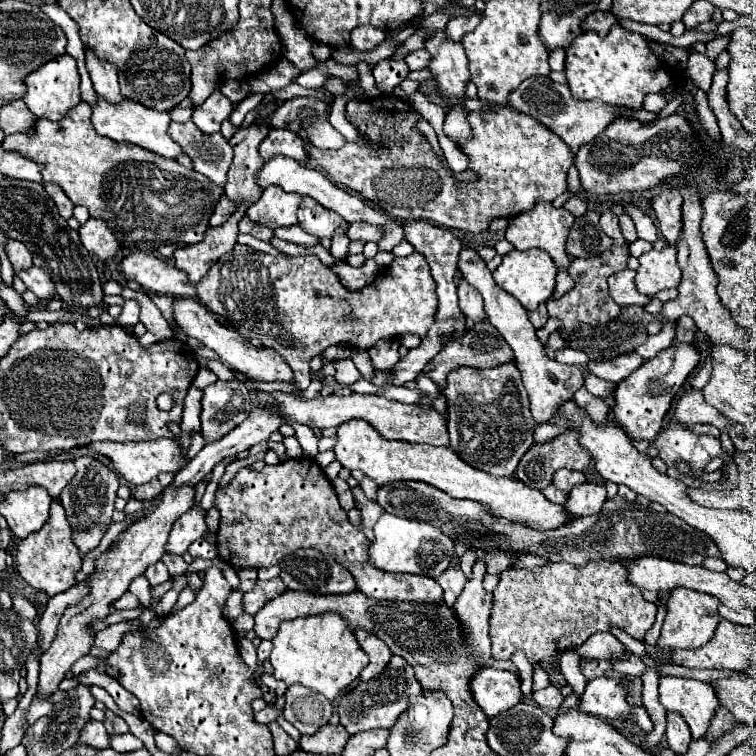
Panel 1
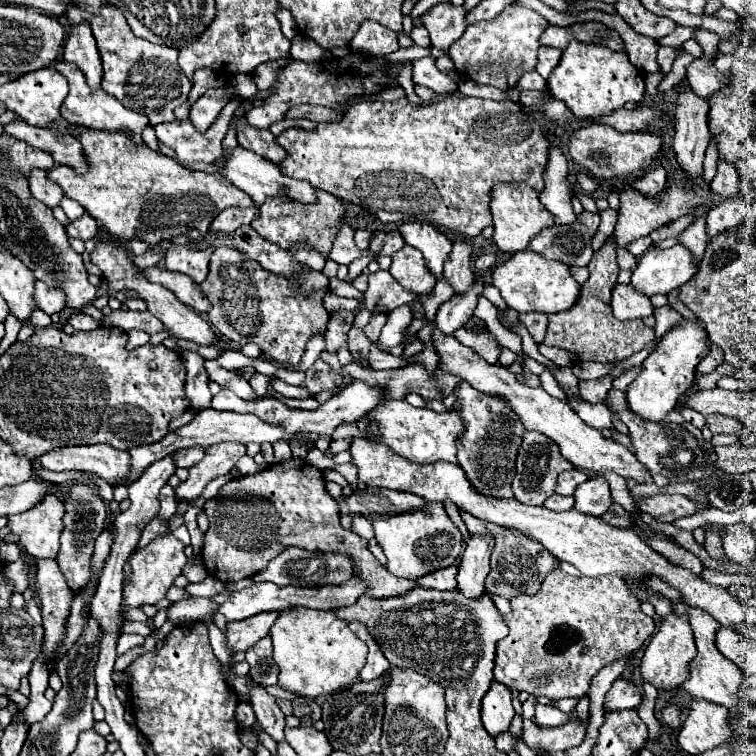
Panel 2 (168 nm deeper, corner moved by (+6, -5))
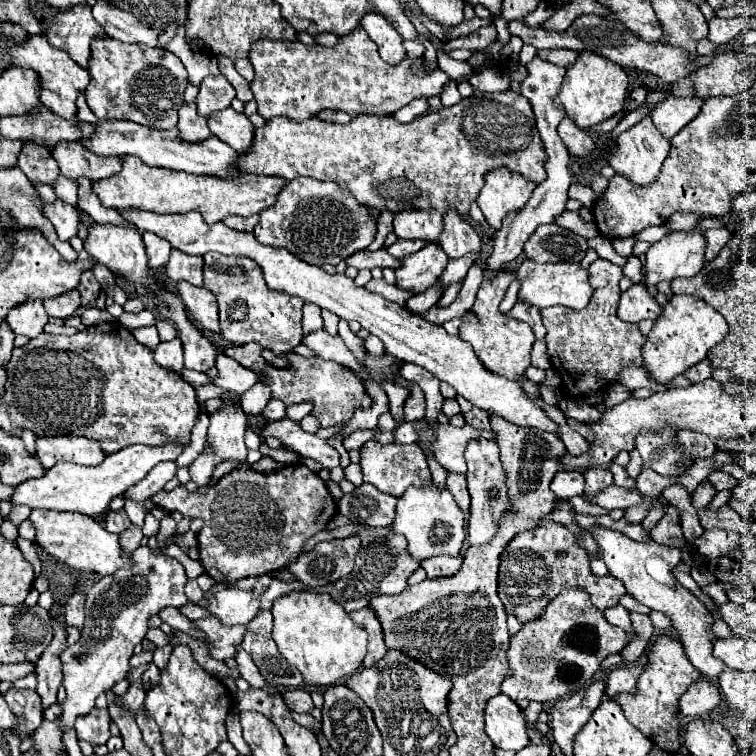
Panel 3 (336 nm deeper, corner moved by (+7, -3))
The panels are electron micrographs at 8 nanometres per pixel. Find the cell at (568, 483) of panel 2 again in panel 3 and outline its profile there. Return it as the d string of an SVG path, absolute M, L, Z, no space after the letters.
M558 470L550 488L556 494L556 498L560 498L560 500L572 498L572 496L582 496L584 494L584 476L580 470Z

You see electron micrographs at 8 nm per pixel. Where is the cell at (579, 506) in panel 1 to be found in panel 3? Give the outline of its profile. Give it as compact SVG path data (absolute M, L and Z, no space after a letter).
M586 468L584 470L584 478L586 478L584 498L590 498L596 492L600 492L602 488L612 484L612 472L608 468Z

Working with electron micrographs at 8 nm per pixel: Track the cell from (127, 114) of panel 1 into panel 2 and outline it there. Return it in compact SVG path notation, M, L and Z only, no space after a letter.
M53 62L51 68L59 70L67 82L69 82L69 94L61 106L61 116L69 122L69 124L85 124L89 128L97 128L97 130L107 130L107 132L119 132L119 134L129 134L129 140L135 146L145 146L141 134L143 130L149 126L149 118L145 118L145 114L137 114L133 110L127 110L115 96L107 94L105 90L89 90L85 76L81 74L79 68L67 64L67 62Z

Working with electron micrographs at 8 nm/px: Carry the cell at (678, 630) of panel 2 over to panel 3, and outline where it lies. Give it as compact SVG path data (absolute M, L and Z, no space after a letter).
M660 636L648 654L648 666L638 680L636 694L620 694L614 698L614 702L620 704L626 720L634 728L638 728L664 752L674 754L682 746L682 736L680 736L682 722L680 722L678 700L688 690L688 686L698 678L700 678L700 672L696 672L696 668L686 658L682 642L670 636Z

